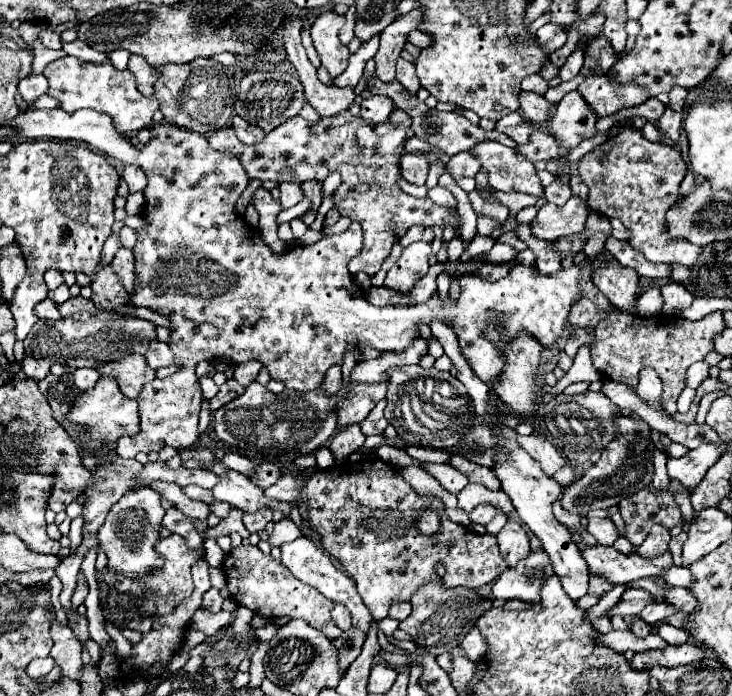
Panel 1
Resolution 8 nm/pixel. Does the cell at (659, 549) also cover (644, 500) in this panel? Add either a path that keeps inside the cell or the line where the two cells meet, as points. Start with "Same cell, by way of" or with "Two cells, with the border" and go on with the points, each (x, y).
Two cells, with the border (635, 549), (641, 546), (641, 543), (645, 541), (647, 535), (649, 534), (649, 531), (655, 525), (662, 525), (663, 527), (666, 527), (669, 530)

